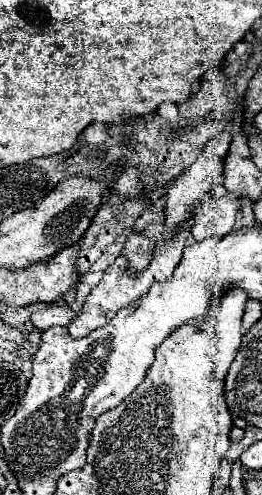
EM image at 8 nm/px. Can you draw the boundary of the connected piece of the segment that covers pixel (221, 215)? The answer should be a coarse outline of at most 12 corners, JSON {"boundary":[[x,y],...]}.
{"boundary":[[206,197],[192,235],[202,241],[234,229],[240,199]]}

